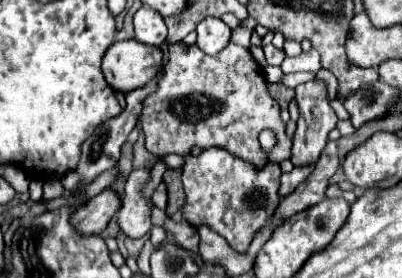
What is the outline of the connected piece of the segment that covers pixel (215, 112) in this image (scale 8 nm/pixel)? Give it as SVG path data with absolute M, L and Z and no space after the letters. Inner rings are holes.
M172 44L160 88L144 100L138 120L146 136L146 150L154 156L166 156L188 154L192 146L220 146L256 166L288 160L292 140L284 132L286 124L280 120L280 108L266 86L262 66L254 60L252 52L242 46L228 44L216 56L208 56L196 44ZM266 128L278 136L278 144L270 152L264 152L258 144L258 134Z

